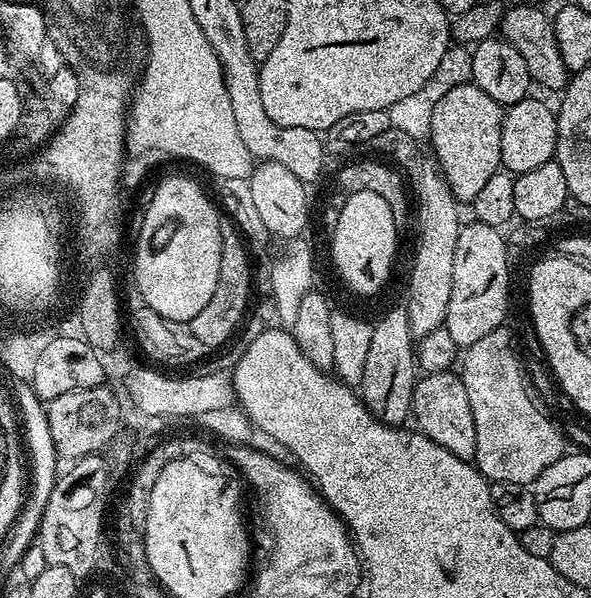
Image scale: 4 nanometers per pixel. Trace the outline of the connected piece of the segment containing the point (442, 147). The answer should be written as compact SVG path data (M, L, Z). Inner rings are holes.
M473 84L453 88L434 104L428 144L434 149L433 161L459 203L473 203L487 180L499 173L502 166L500 132L503 113L501 104Z

